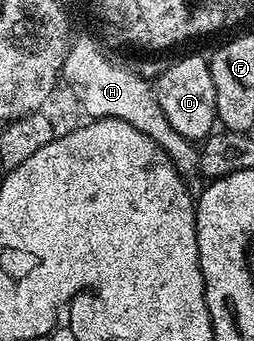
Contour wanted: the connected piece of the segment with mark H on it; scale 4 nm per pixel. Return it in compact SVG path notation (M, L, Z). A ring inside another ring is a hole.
M78 34L68 45L66 60L67 74L73 74L73 86L79 96L85 96L85 112L92 119L113 117L129 122L137 130L149 134L158 145L169 154L178 171L185 176L196 173L199 166L198 147L169 124L167 116L161 110L160 102L155 96L152 83L137 73L113 62L102 50L100 44L89 34ZM85 66L89 66L89 82L85 76Z

